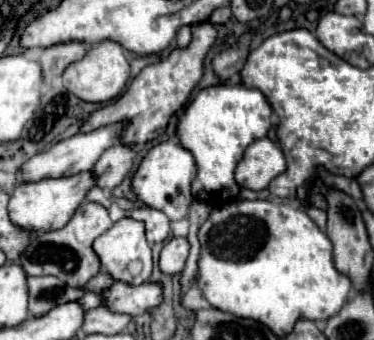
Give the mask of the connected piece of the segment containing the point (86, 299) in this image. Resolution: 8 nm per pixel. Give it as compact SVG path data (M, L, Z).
M85 293L85 295L79 299L79 305L83 307L83 311L89 311L89 309L101 305L101 295L99 295L99 293Z

